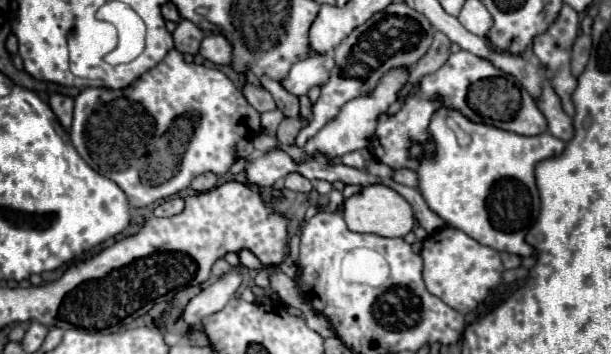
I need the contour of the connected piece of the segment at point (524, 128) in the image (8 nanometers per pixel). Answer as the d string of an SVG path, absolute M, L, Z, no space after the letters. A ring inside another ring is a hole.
M525 91L521 93L521 109L517 111L517 115L511 121L491 121L495 123L495 127L499 129L507 129L519 135L539 135L547 131L547 121L543 117L543 113L539 111L539 107L535 105L535 99Z

